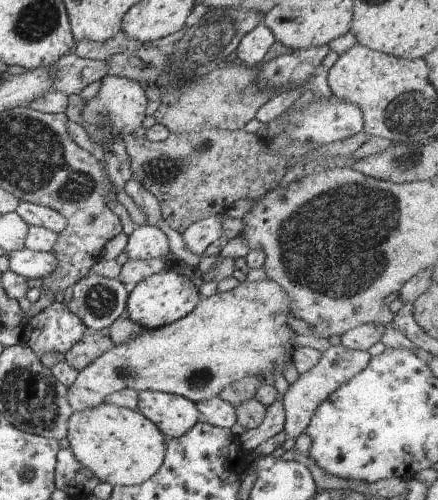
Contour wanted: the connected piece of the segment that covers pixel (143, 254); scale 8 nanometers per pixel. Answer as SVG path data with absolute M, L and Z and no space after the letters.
M150 224L139 225L128 236L124 251L128 258L150 259L170 257L170 246L168 236L158 227Z

